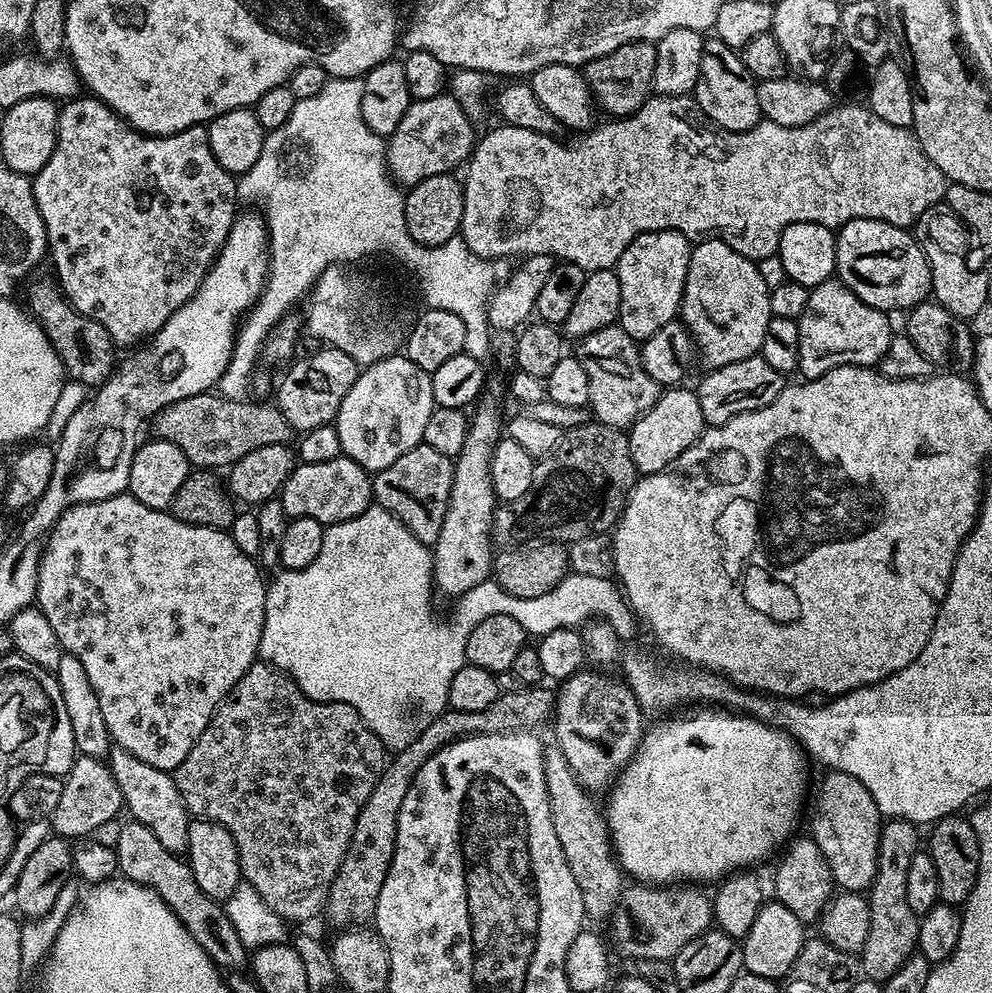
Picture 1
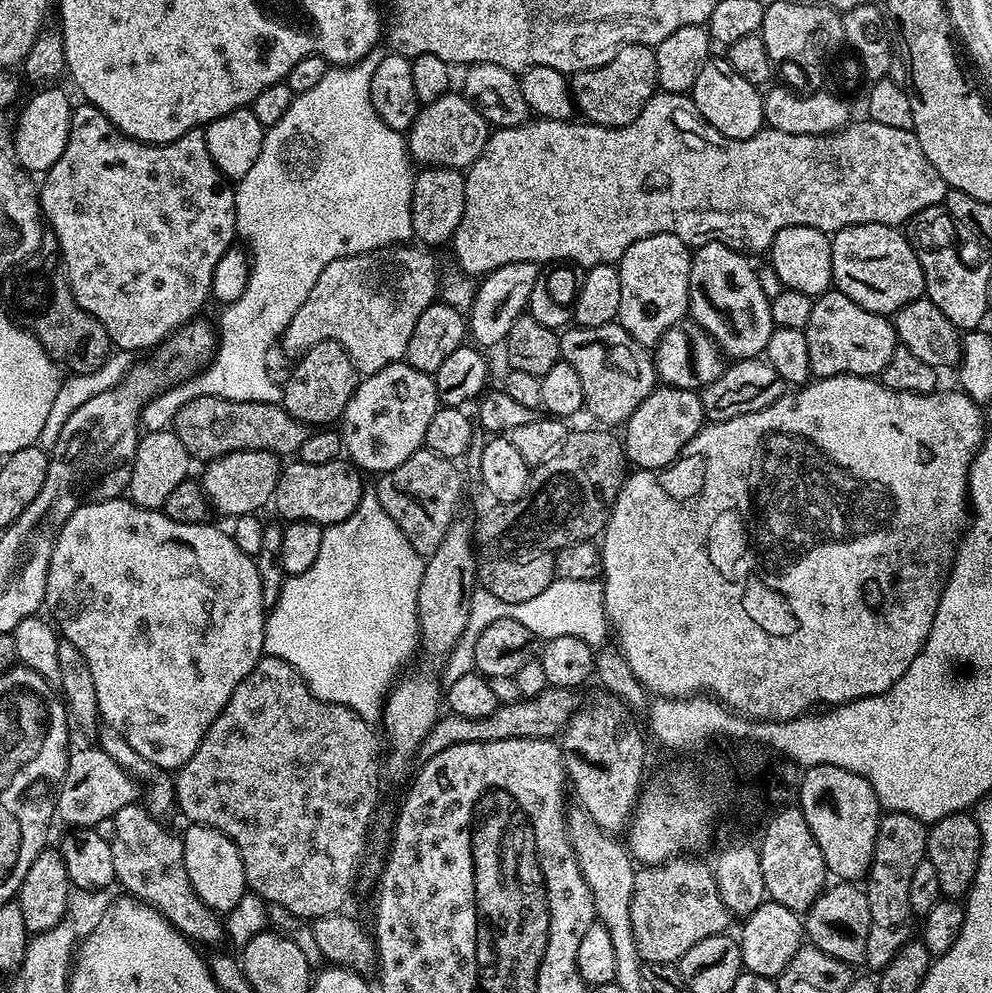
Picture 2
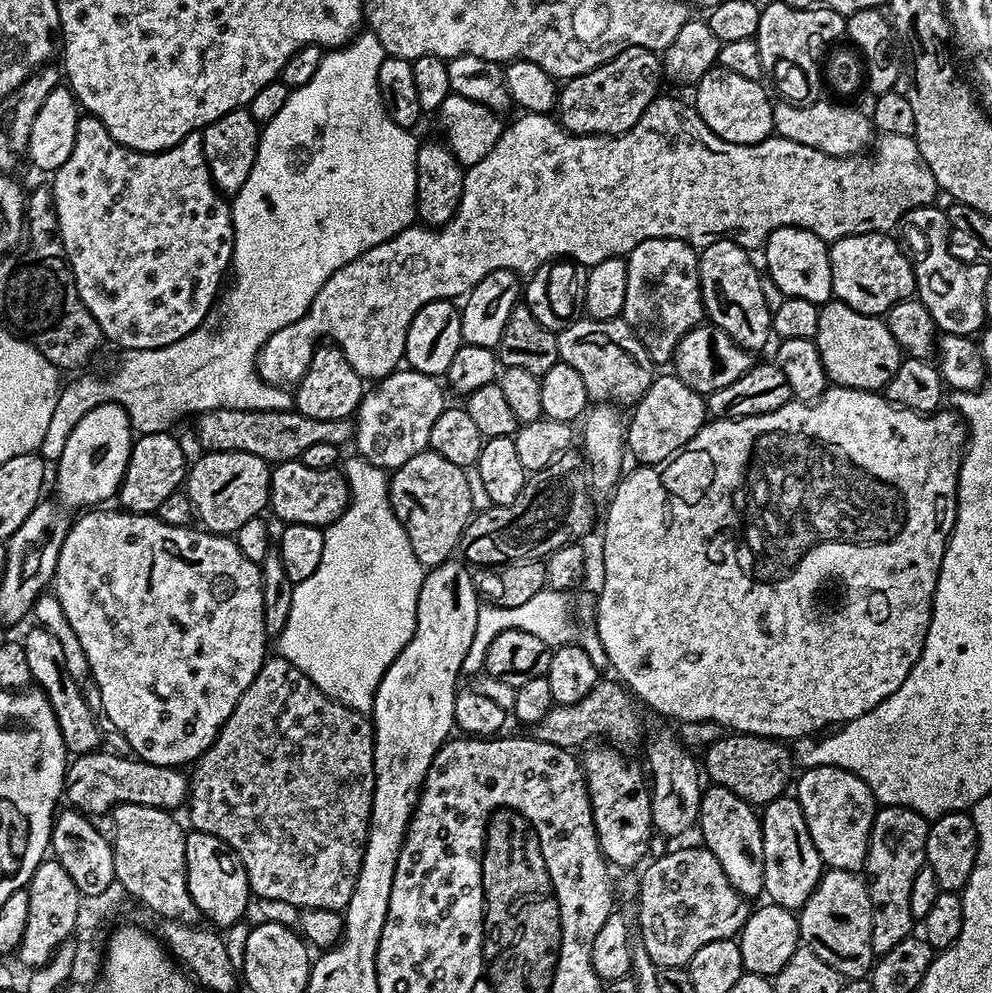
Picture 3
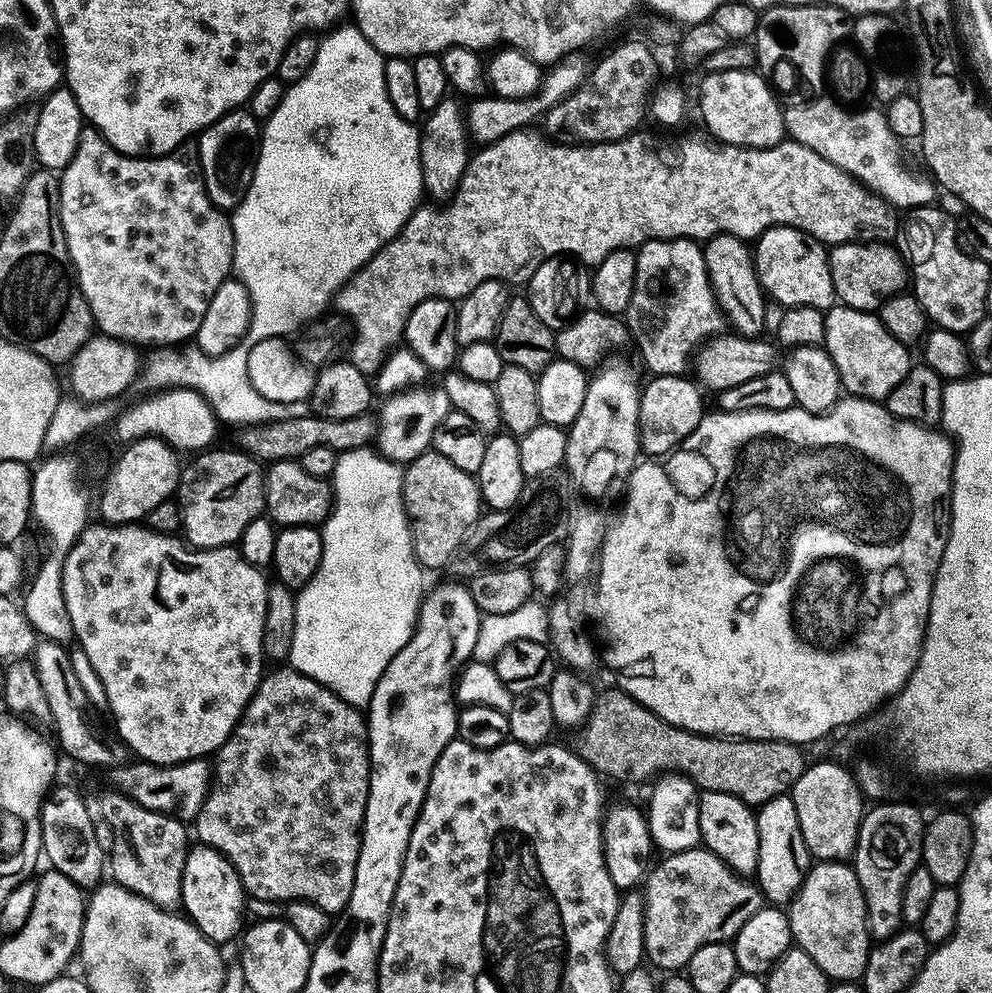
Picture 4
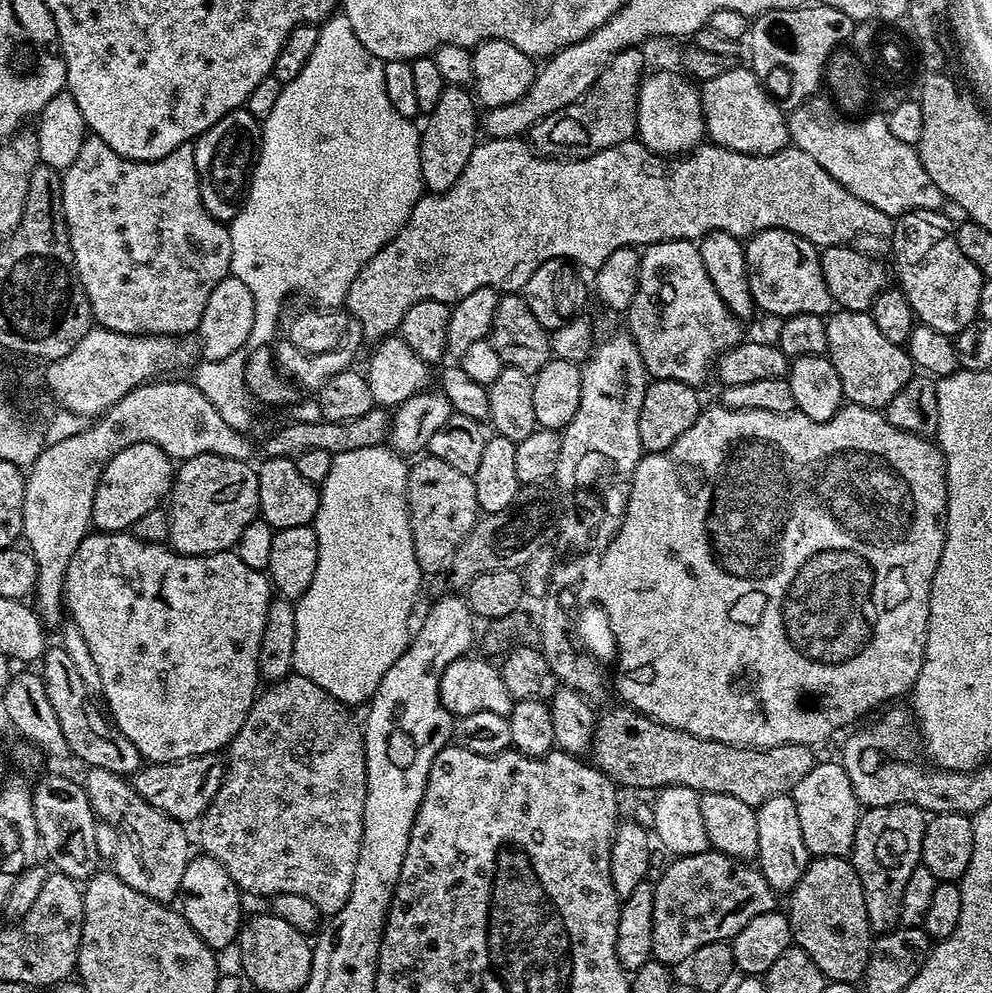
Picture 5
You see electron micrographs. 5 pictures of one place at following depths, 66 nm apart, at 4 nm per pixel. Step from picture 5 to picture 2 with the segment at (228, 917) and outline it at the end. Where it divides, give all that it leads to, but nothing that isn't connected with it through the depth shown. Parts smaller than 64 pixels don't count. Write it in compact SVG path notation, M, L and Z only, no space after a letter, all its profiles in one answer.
M188 824L182 832L184 841L184 857L186 858L186 874L190 874L190 882L195 892L208 906L221 914L229 914L237 907L248 890L248 879L242 866L242 854L238 846L222 830L214 830L210 826Z

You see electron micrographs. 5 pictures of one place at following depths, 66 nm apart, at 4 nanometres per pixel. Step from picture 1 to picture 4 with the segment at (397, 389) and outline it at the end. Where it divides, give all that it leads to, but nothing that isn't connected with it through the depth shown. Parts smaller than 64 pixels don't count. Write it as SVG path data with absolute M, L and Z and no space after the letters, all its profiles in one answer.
M415 386L405 388L403 391L394 392L384 400L380 408L374 444L380 455L387 460L394 460L397 464L407 465L409 460L418 458L423 452L432 447L434 430L446 418L450 405L443 387L426 388Z

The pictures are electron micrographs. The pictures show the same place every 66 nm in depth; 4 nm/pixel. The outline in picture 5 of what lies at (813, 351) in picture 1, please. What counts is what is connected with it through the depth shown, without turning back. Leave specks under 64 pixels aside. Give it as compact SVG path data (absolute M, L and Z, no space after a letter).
M833 311L826 320L826 342L826 355L834 370L838 370L838 378L842 378L847 403L863 408L887 409L890 398L894 398L894 394L898 394L898 390L902 390L914 375L914 365L907 351L885 338L882 330L874 326L868 312Z

